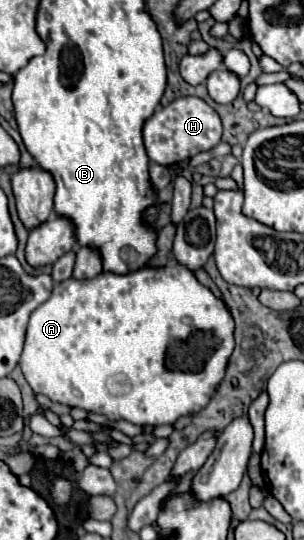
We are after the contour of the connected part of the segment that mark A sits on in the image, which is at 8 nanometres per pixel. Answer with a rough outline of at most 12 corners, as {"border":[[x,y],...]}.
{"border":[[188,267],[56,283],[20,368],[54,403],[172,425],[234,319]]}

